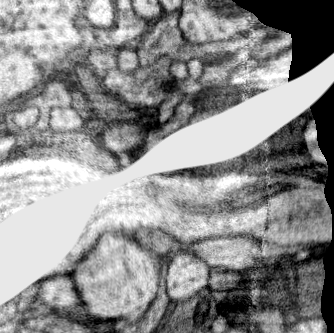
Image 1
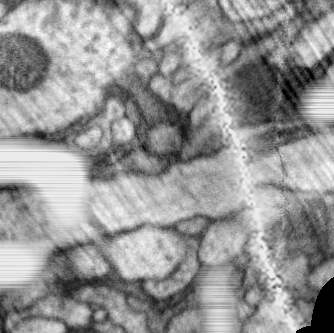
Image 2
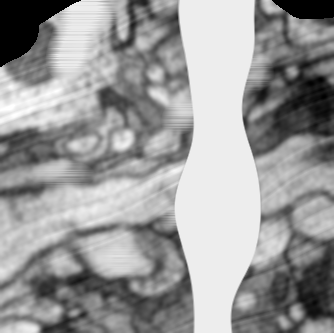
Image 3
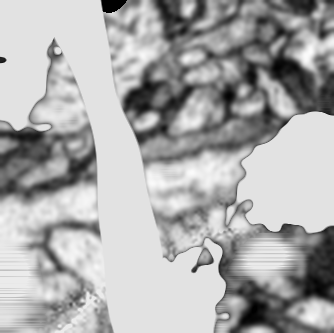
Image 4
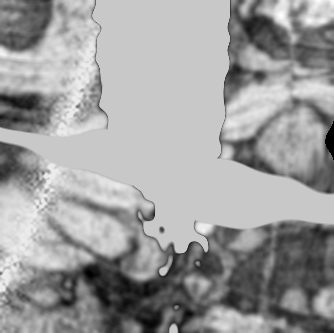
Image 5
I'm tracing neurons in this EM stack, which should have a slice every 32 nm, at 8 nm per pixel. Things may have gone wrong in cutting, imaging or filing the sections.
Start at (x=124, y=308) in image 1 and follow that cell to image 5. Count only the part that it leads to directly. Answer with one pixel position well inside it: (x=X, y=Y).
(x=103, y=235)

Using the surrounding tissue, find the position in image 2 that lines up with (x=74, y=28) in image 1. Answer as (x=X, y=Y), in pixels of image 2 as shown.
(x=124, y=44)

